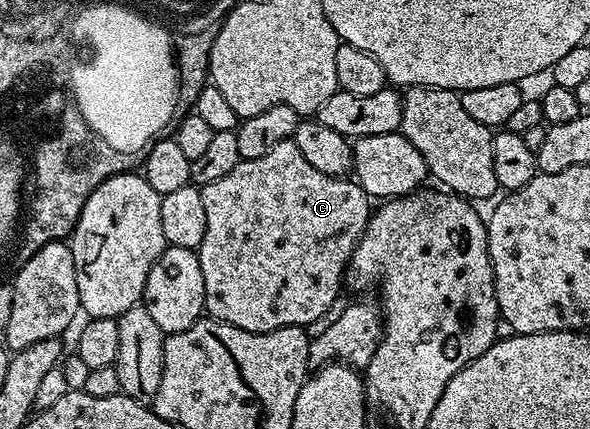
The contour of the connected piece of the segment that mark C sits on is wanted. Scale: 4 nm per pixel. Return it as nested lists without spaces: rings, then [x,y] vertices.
[[[294,139],[285,142],[277,142],[269,154],[261,154],[261,158],[252,160],[240,160],[225,178],[217,178],[217,182],[209,182],[202,185],[201,202],[205,202],[205,238],[201,238],[201,246],[197,250],[201,262],[201,278],[205,278],[205,302],[203,307],[206,315],[212,320],[220,320],[229,326],[237,326],[241,330],[250,332],[272,332],[278,328],[303,328],[309,322],[317,322],[325,310],[337,303],[339,287],[343,284],[343,275],[349,272],[351,255],[355,253],[357,242],[365,230],[373,211],[372,197],[365,194],[365,190],[356,184],[354,179],[342,176],[330,176],[321,174],[321,170],[315,167],[297,150]]]

